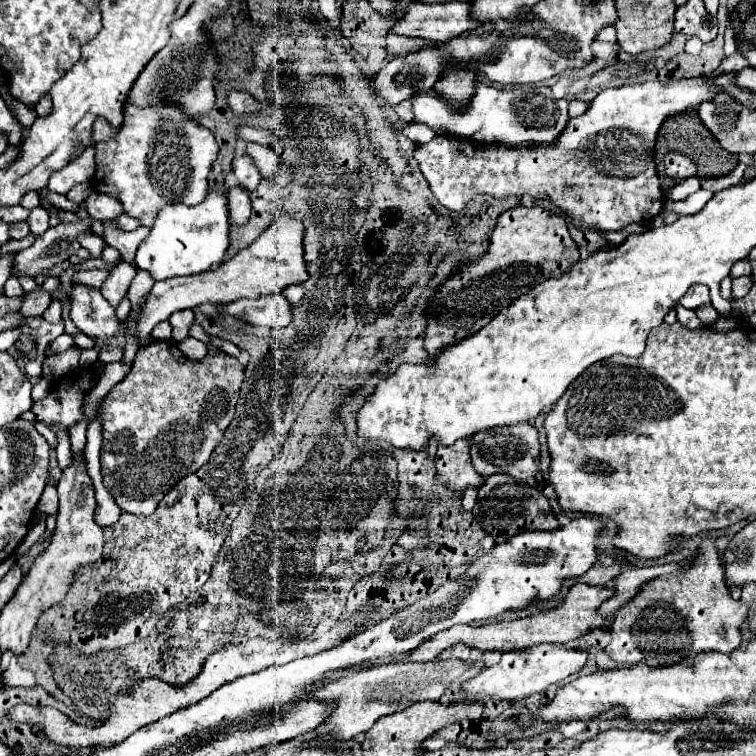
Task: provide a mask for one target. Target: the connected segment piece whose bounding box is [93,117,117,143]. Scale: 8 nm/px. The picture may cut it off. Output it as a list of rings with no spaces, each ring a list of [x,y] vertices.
[[[97,119],[97,123],[95,123],[95,143],[99,143],[99,141],[107,141],[107,139],[111,139],[111,137],[115,137],[117,135],[117,131],[115,129],[111,129],[107,123],[105,123],[105,119]]]

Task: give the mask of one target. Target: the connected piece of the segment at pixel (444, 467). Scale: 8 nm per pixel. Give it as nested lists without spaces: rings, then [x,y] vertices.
[[[465,437],[465,441],[457,441],[457,445],[437,447],[437,479],[443,481],[449,489],[481,485],[483,477],[473,469],[469,457],[469,437]]]

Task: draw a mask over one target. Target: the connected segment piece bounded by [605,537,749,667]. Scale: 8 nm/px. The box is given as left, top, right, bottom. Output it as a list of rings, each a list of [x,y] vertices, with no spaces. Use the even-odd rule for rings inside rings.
[[[709,537],[701,541],[701,553],[693,557],[691,563],[689,569],[649,581],[631,603],[615,613],[611,625],[613,639],[605,649],[613,661],[621,665],[643,661],[649,667],[665,667],[683,659],[693,659],[705,651],[731,653],[741,645],[749,607],[729,591],[723,565]]]

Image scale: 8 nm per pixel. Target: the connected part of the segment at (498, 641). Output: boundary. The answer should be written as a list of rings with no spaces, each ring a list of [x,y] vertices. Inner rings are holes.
[[[575,583],[569,589],[563,605],[557,607],[557,609],[541,611],[537,615],[517,619],[517,621],[491,623],[491,625],[485,625],[485,627],[457,625],[457,627],[451,627],[445,633],[437,633],[437,637],[419,645],[415,651],[405,655],[405,659],[409,659],[409,661],[433,661],[443,649],[447,649],[449,645],[455,645],[455,643],[463,643],[463,645],[469,645],[471,649],[479,649],[479,651],[501,651],[501,653],[513,651],[513,649],[525,649],[525,647],[541,645],[541,643],[571,643],[571,641],[577,641],[579,637],[583,637],[589,629],[607,627],[611,623],[611,617],[599,615],[597,609],[613,593],[615,591],[609,589],[609,587],[593,587],[593,585],[585,585],[585,583]]]

